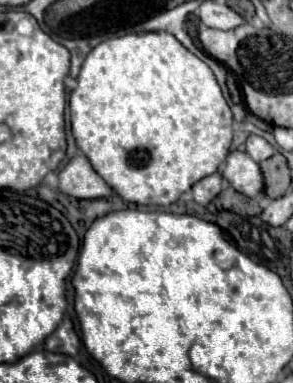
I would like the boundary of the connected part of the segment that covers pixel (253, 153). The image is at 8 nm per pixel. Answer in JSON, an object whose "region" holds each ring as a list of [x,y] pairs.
{"region":[[[249,136],[247,142],[245,142],[245,146],[247,146],[247,154],[249,154],[255,162],[263,162],[263,160],[267,160],[269,156],[275,154],[275,148],[273,148],[265,138],[261,138],[261,136]]]}

